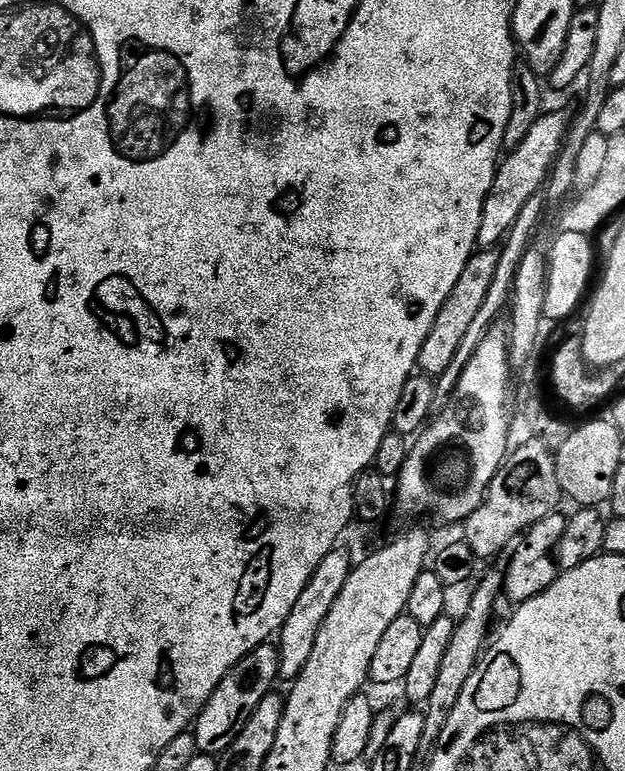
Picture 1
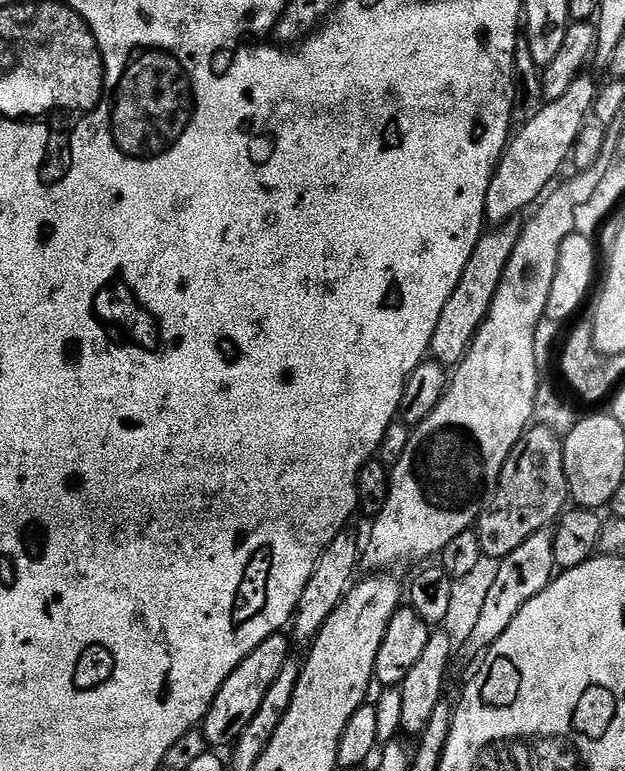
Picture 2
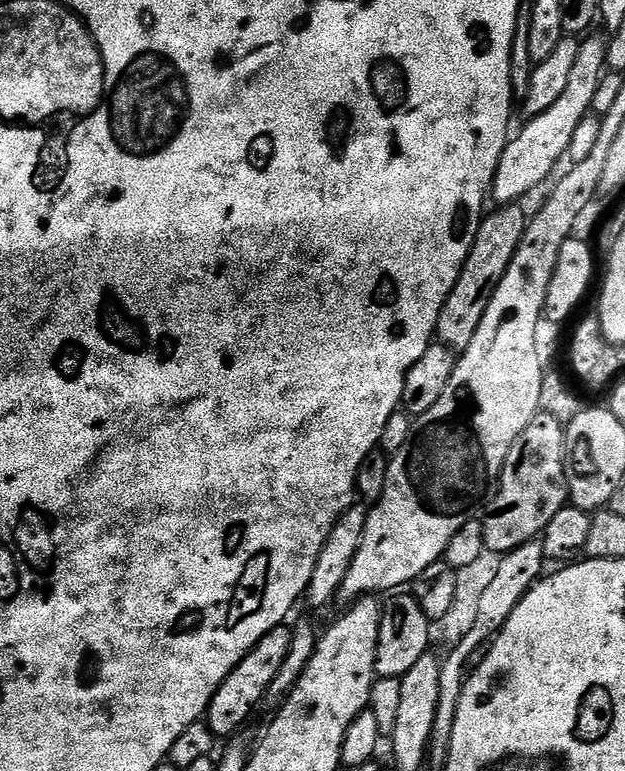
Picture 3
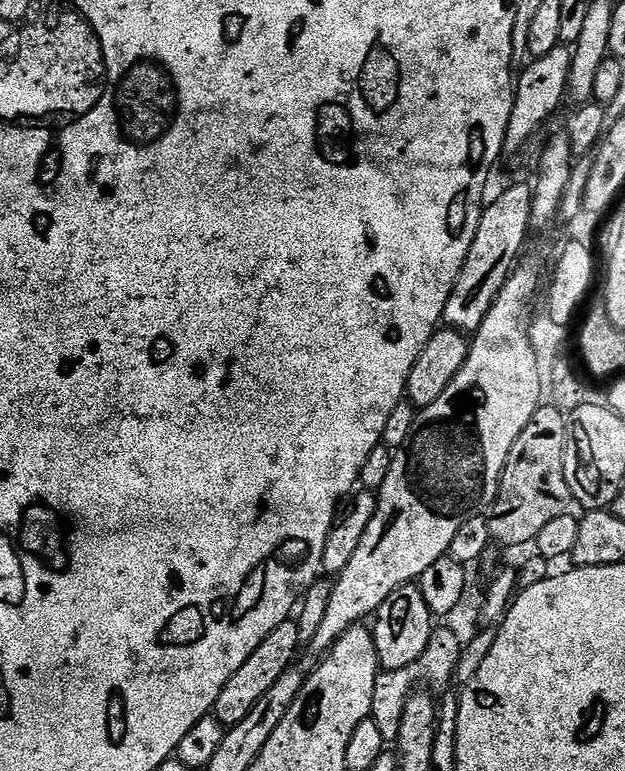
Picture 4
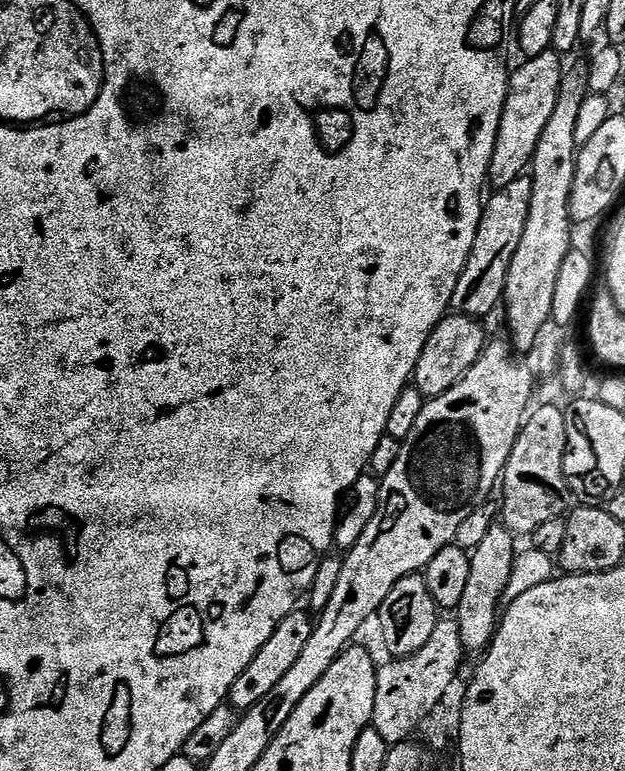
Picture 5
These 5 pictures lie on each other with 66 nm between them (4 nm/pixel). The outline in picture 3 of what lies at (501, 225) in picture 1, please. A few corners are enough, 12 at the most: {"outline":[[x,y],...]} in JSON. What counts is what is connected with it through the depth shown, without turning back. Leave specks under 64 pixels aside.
{"outline":[[580,40],[566,91],[504,147],[490,189],[523,201],[567,157],[606,75],[608,40]]}

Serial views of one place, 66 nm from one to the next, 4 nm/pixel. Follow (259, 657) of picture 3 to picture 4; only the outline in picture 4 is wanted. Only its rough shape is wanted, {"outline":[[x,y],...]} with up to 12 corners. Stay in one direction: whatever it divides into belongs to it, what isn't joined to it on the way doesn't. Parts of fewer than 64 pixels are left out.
{"outline":[[283,620],[238,666],[214,709],[225,726],[282,678],[301,648]]}

